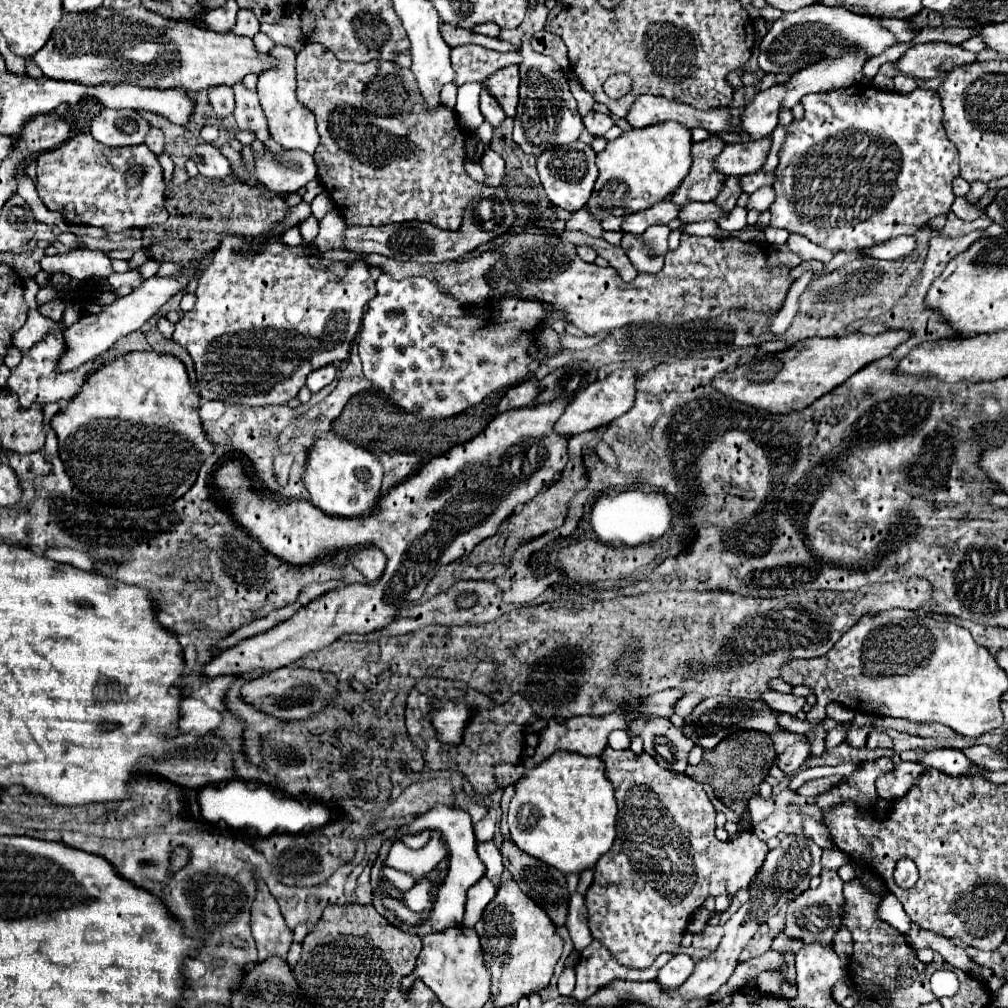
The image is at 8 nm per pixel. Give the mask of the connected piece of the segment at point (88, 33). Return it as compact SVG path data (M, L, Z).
M105 6L93 10L91 14L63 14L57 30L53 30L49 42L33 56L33 64L43 70L47 78L67 80L85 86L99 84L133 84L143 88L181 88L185 92L197 92L203 88L213 88L219 84L235 86L249 72L261 74L275 66L275 58L265 52L261 54L253 40L235 34L217 34L187 22L167 20L143 6L129 6L123 12L113 12Z

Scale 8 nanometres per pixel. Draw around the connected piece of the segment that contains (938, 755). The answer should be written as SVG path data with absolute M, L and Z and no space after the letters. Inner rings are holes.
M937 748L919 758L919 764L937 768L949 776L961 776L961 774L975 774L977 764L973 764L961 750L957 748Z

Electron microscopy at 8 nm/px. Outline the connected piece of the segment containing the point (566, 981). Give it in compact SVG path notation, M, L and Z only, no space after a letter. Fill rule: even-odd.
M565 968L563 974L559 976L557 988L561 990L561 994L571 994L575 988L575 970L573 968Z

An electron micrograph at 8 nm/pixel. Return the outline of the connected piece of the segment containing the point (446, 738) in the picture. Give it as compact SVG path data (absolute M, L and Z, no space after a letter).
M449 702L443 710L433 712L431 720L443 742L457 744L457 742L461 742L465 722L469 720L469 708L465 704Z

